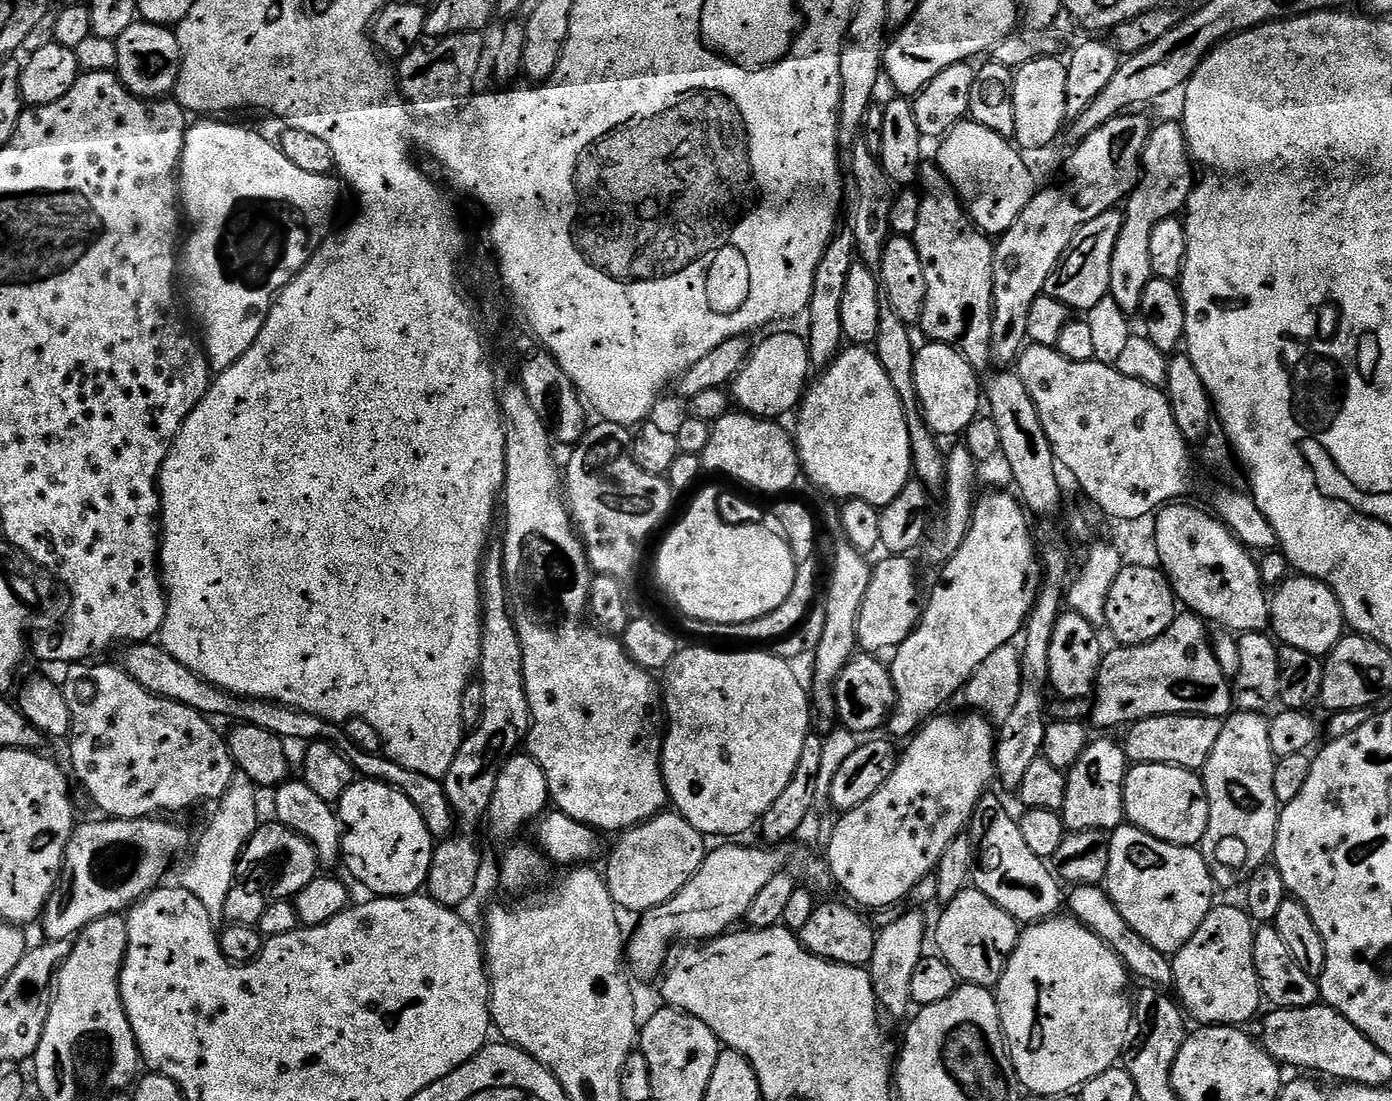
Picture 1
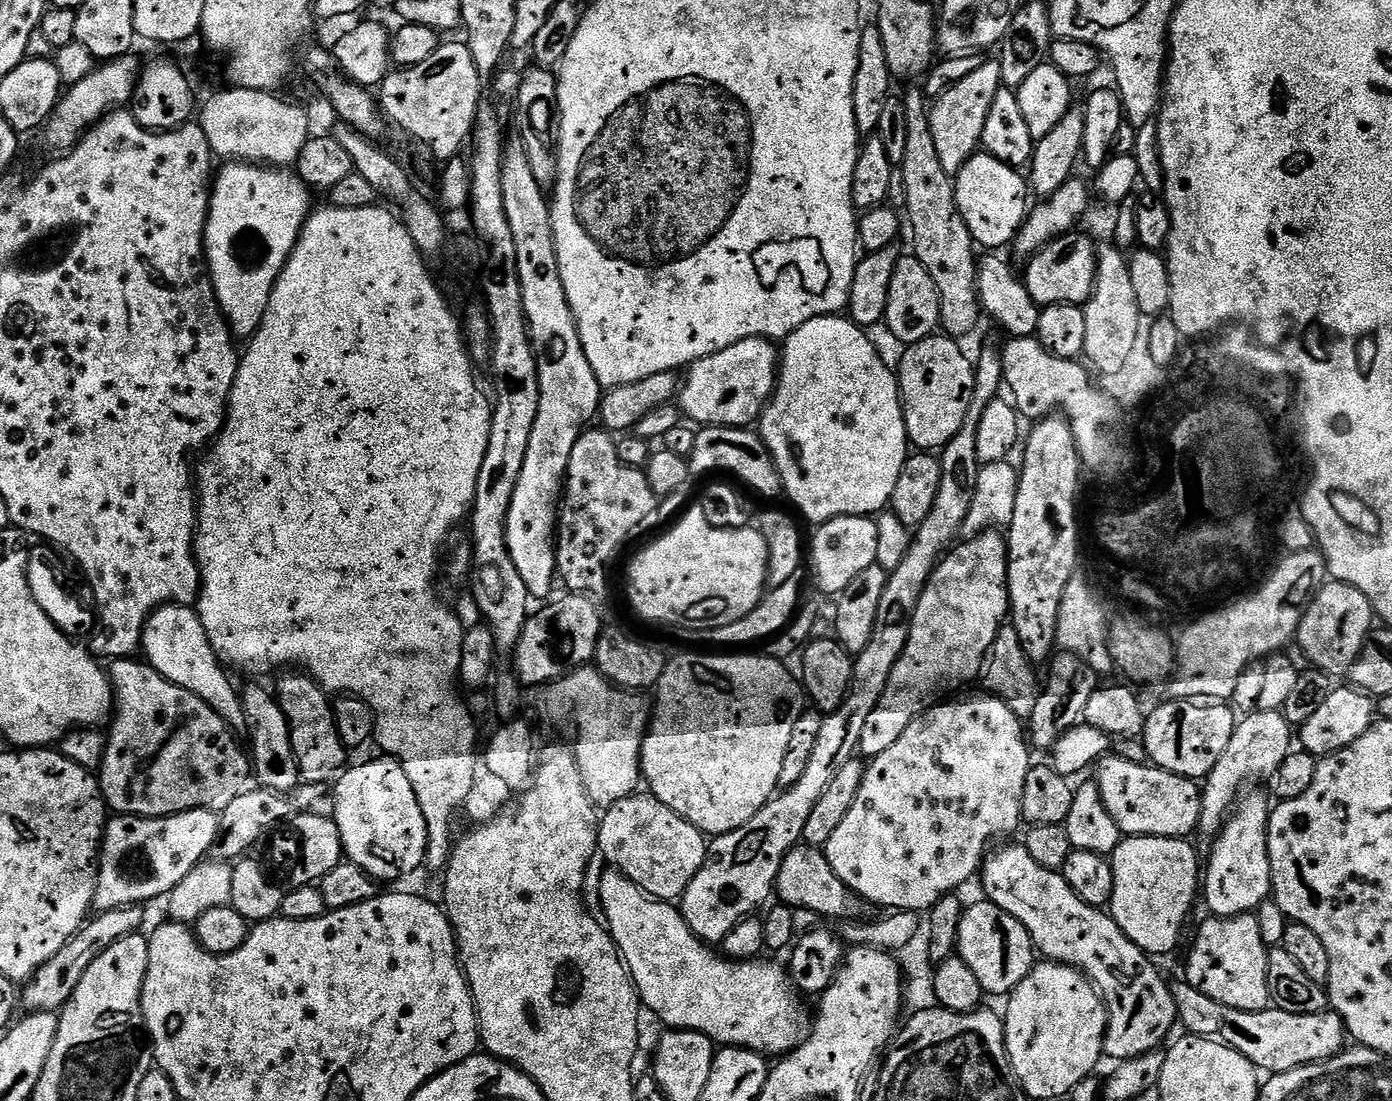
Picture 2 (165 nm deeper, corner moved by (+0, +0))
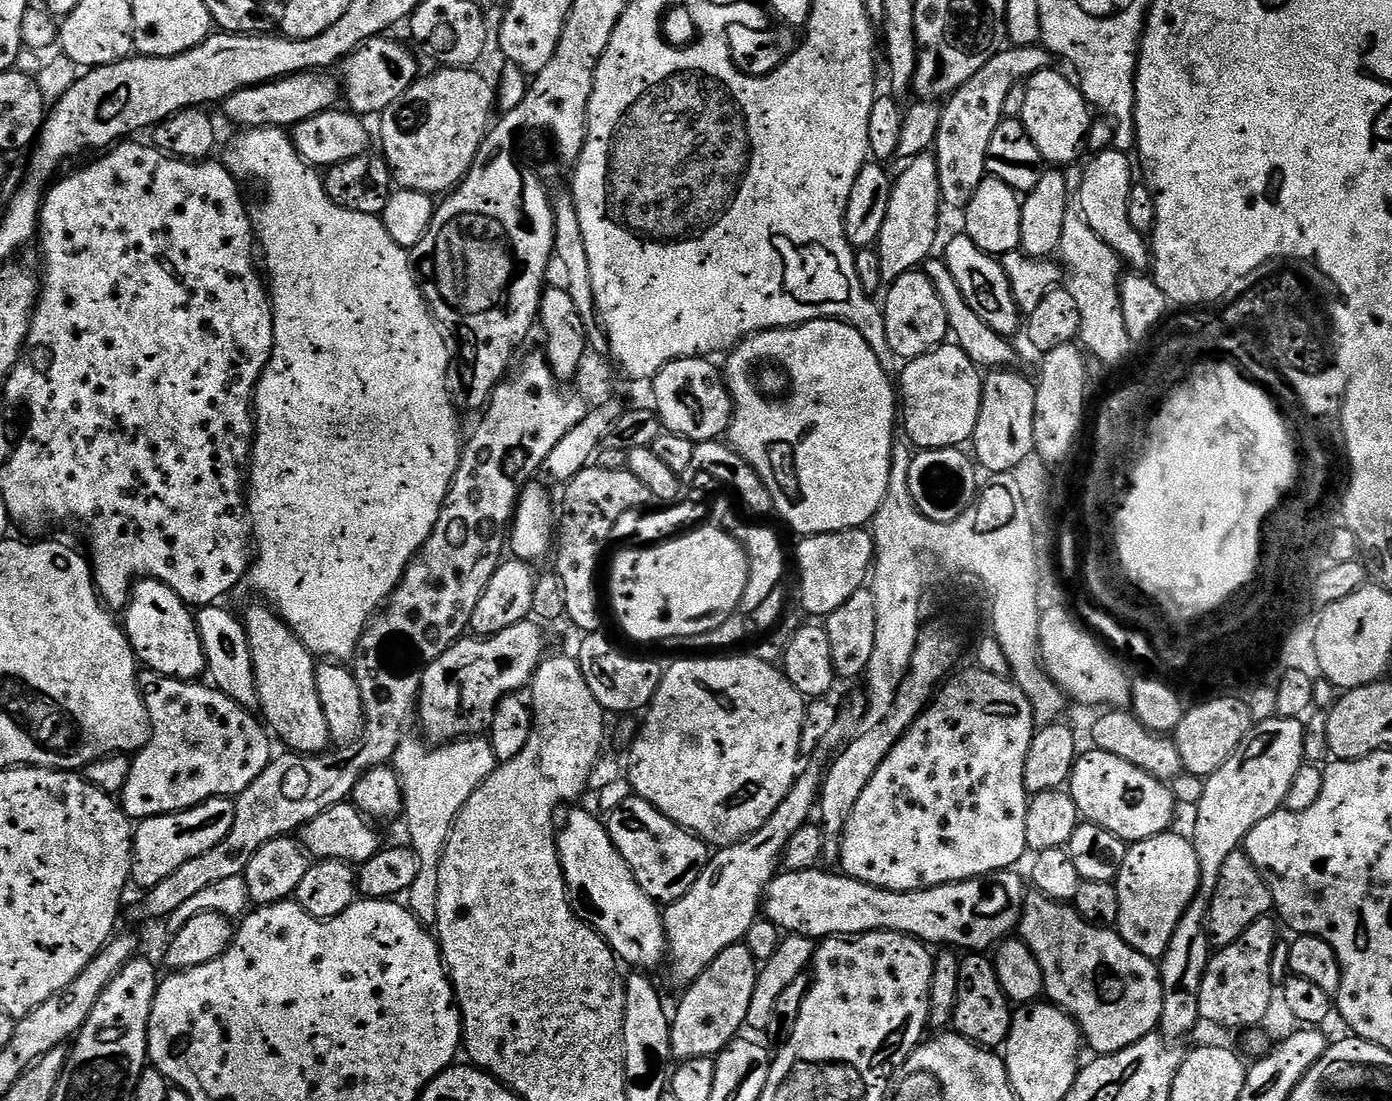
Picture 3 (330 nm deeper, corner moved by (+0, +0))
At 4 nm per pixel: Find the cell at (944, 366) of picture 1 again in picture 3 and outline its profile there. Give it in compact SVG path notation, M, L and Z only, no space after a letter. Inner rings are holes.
M945 342L934 351L907 361L903 368L900 380L898 376L898 396L902 401L902 428L908 431L907 439L920 450L967 445L976 429L984 389L978 365L959 344Z

